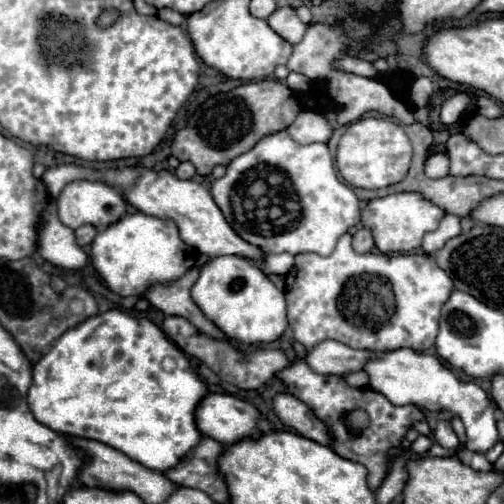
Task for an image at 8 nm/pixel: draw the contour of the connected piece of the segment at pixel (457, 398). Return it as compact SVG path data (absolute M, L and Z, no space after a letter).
M401 348L401 350L381 354L379 360L369 360L365 364L365 372L371 378L369 386L381 392L395 406L415 404L431 412L447 410L447 412L457 414L463 420L465 430L467 430L467 444L465 444L467 450L485 454L499 440L489 396L477 384L461 382L447 366L439 362L437 356L419 354L415 350Z

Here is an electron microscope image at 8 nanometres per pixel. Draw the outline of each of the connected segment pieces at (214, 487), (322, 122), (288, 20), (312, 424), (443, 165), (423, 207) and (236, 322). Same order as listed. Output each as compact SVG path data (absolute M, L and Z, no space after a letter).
M203 438L197 448L193 448L189 454L181 458L181 462L165 472L169 480L173 480L177 486L187 488L199 488L207 492L215 502L225 502L229 498L225 476L219 472L217 460L223 454L225 446L213 438Z
M303 110L297 120L287 128L287 132L299 142L299 144L311 144L311 142L327 142L333 134L333 126L329 120L311 110Z
M283 6L283 8L277 8L269 18L267 18L267 24L281 36L285 38L287 42L291 44L297 44L301 42L305 30L307 30L307 24L303 24L295 12L293 6Z
M291 392L275 394L273 412L285 426L297 430L301 436L315 440L319 444L331 446L331 438L329 438L329 432L325 430L325 424L313 414L313 410L305 402L301 402Z
M447 154L429 156L427 162L425 162L425 174L429 174L429 178L443 178L445 174L449 174L449 158L447 158Z
M401 192L369 202L363 210L363 224L365 228L373 230L375 246L379 248L379 252L411 252L421 246L421 238L425 232L437 228L443 214L445 212L439 206L433 206L433 202L425 202L425 198L421 198L417 192Z
M217 256L201 268L201 276L191 288L193 302L231 340L259 346L275 342L287 328L287 300L267 274L239 256Z

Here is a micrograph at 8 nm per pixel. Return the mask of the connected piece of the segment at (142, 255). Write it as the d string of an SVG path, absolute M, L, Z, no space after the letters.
M143 212L125 214L117 222L99 230L91 244L91 260L107 286L119 296L143 296L151 282L173 282L193 268L199 252L179 238L173 220L161 220Z

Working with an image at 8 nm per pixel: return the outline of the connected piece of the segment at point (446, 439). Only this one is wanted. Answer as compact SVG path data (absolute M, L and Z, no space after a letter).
M439 420L435 430L433 430L433 440L449 450L457 450L459 452L459 438L451 426L451 420Z

